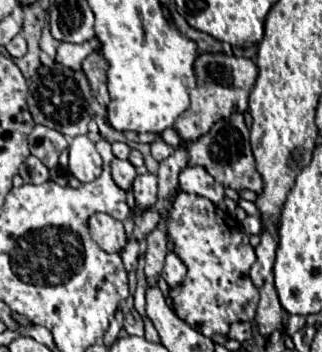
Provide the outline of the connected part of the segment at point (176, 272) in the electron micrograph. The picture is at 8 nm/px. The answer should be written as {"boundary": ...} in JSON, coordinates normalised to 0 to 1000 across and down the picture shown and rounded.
{"boundary":[[[528,716],[528,722],[516,727],[516,750],[509,750],[503,790],[516,795],[522,818],[559,813],[565,795],[578,790],[578,756],[571,756],[571,744],[565,744],[540,716]]]}

